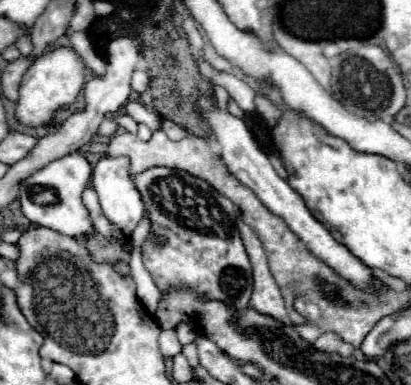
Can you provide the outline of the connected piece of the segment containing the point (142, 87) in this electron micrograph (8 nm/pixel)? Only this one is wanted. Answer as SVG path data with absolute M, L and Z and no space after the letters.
M136 70L134 78L132 78L132 90L140 92L140 94L146 92L150 88L150 80L152 80L152 76L146 70Z

